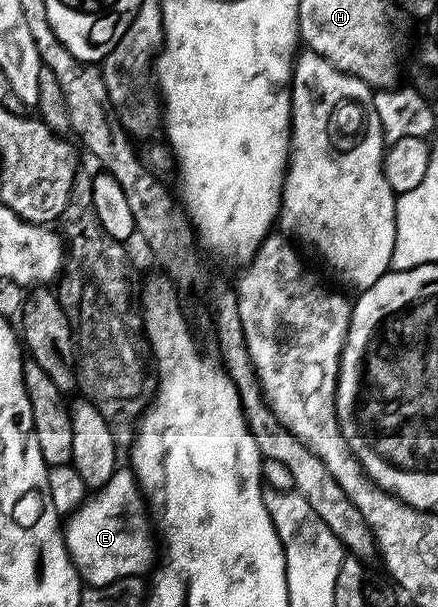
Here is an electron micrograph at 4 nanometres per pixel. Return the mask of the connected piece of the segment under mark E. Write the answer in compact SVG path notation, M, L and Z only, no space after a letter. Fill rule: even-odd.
M119 466L108 485L97 488L74 510L74 514L65 520L64 534L70 559L89 586L103 587L121 579L142 577L147 574L146 570L149 572L155 566L152 516L138 487L138 478L129 466Z

